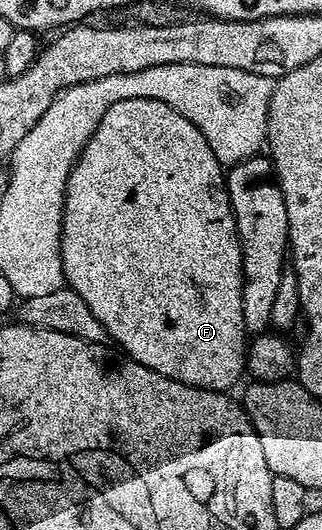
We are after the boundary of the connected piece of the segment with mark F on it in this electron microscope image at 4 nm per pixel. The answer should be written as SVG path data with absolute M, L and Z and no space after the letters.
M137 97L129 101L117 101L101 117L97 129L79 155L79 160L67 175L67 188L63 191L63 232L61 233L61 265L66 286L73 288L89 305L93 317L101 321L107 330L107 338L122 354L129 355L133 361L173 377L190 387L200 387L206 391L230 392L231 386L245 375L245 364L248 362L249 332L241 313L241 293L243 292L243 254L239 244L239 234L235 218L231 212L231 202L227 192L227 177L223 164L213 157L209 141L189 121L181 117L165 101Z

